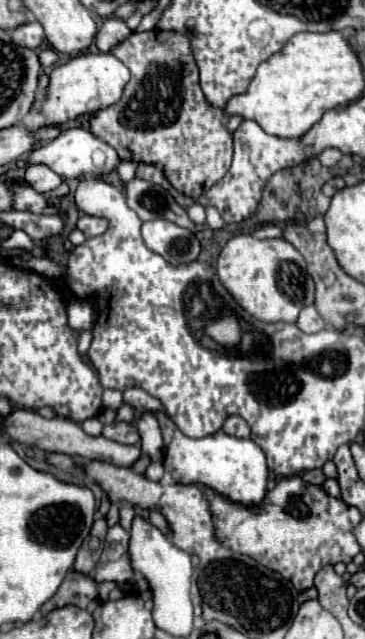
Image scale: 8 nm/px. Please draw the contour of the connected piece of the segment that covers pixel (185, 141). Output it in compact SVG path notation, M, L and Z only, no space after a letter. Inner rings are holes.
M152 29L132 33L120 45L114 45L110 53L124 61L132 79L124 85L120 101L92 115L92 133L118 151L120 147L128 149L132 161L156 165L178 193L188 197L204 195L230 169L232 135L226 129L230 117L224 109L210 105L200 89L190 37Z

